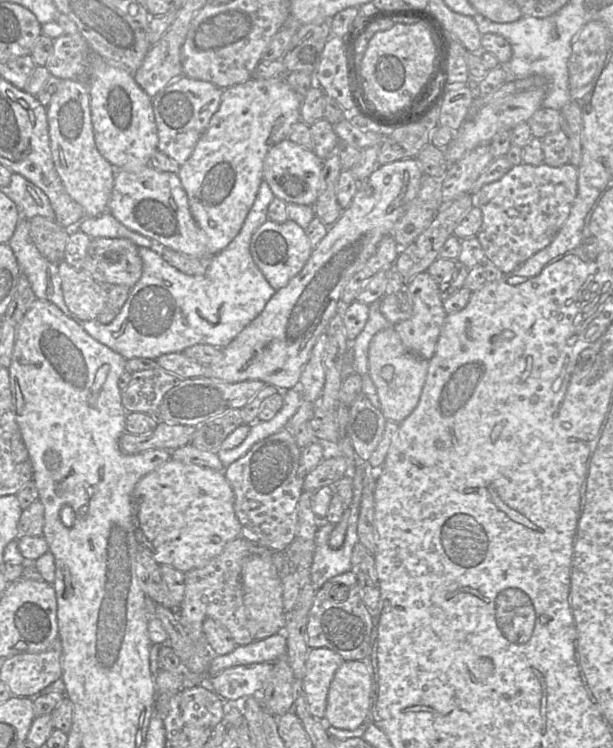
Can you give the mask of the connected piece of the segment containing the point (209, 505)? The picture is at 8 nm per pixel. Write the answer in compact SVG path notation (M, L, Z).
M170 458L142 477L131 495L139 552L183 573L204 567L228 542L241 536L234 501L234 492L224 472Z

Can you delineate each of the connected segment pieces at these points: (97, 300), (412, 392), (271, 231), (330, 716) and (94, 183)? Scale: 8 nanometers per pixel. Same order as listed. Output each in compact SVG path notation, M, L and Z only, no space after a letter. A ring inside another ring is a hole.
M65 260L58 264L66 306L83 321L97 319L107 306L108 288L84 270L71 267Z
M394 328L383 329L373 336L368 349L368 369L385 419L400 424L413 412L424 388L428 366L429 360L409 351Z
M268 219L253 234L250 251L266 280L275 291L278 291L303 269L313 249L305 230L296 222L287 220L283 223L275 223Z
M344 661L331 681L325 718L326 725L342 730L355 730L368 721L372 698L372 676L369 661Z
M61 80L46 107L53 163L67 193L84 210L86 217L107 211L116 169L98 151L93 133L90 96L85 84Z

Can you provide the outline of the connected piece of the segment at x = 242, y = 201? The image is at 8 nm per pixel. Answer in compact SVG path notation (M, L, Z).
M250 78L223 90L218 110L213 114L193 153L180 166L178 173L189 199L191 214L207 237L207 249L211 256L226 249L240 232L264 180L264 159L274 145L288 139L292 125L301 121L301 104L302 99L286 80L277 78Z

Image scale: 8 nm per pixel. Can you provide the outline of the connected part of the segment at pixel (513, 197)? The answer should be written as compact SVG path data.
M521 163L501 179L484 185L474 199L475 206L482 212L482 224L476 237L487 261L506 275L548 246L568 219L578 186L579 169L570 163L558 167Z

